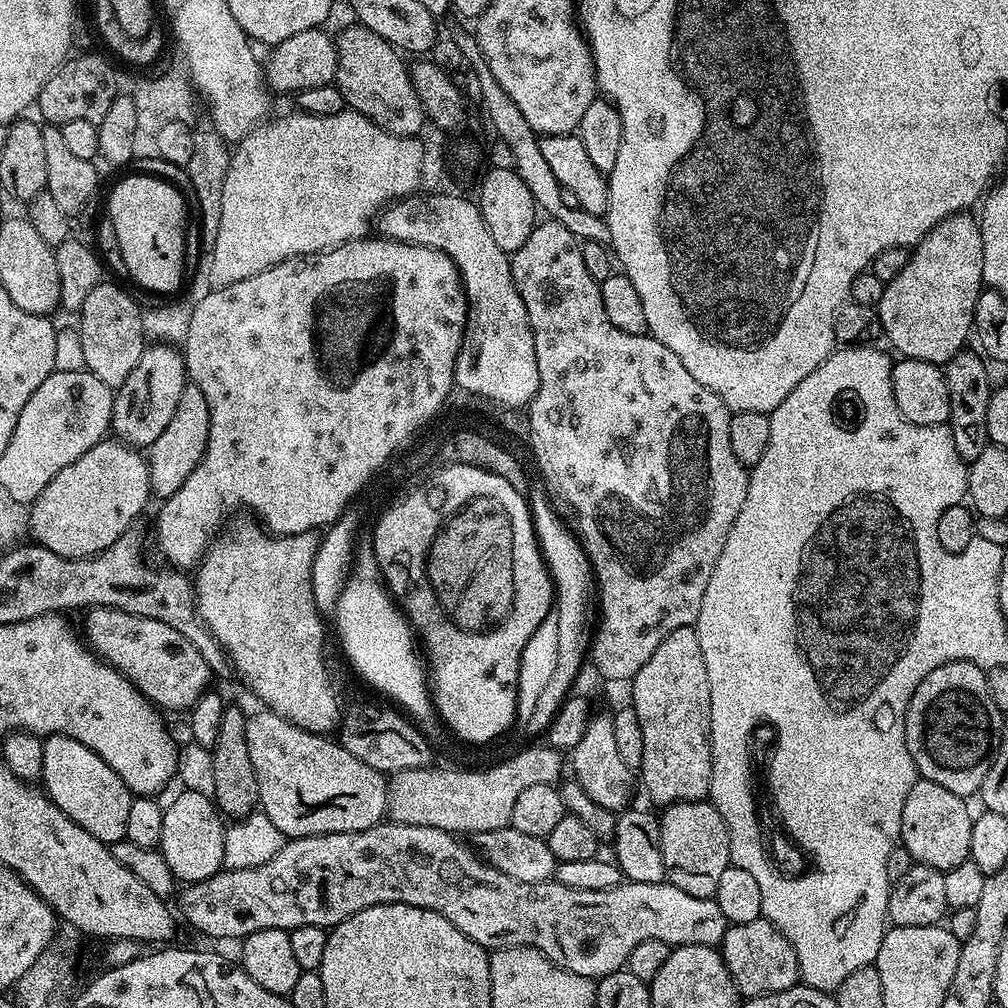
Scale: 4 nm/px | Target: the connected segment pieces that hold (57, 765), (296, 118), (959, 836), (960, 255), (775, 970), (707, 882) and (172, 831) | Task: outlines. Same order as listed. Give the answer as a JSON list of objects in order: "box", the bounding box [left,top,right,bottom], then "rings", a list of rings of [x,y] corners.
[{"box":[42,736,134,846],"rings":[[[50,736],[44,740],[44,774],[42,788],[49,800],[54,801],[58,810],[66,814],[86,834],[94,834],[103,844],[111,846],[126,837],[126,822],[130,815],[130,802],[134,794],[118,778],[94,750],[82,746],[69,736]]]},{"box":[208,110,423,289],"rings":[[[301,110],[294,111],[293,116],[280,116],[277,120],[269,119],[261,122],[248,132],[232,152],[232,160],[227,161],[228,169],[222,186],[220,201],[222,202],[222,218],[218,222],[218,238],[214,242],[214,250],[208,259],[208,285],[209,289],[225,288],[234,282],[242,282],[242,278],[250,278],[278,262],[288,260],[291,256],[308,256],[312,252],[324,252],[327,248],[334,248],[338,244],[345,244],[348,240],[363,237],[368,223],[375,221],[380,213],[392,203],[393,200],[402,200],[413,195],[421,187],[419,171],[423,146],[421,141],[413,136],[396,136],[374,123],[369,117],[356,111],[345,110],[329,116],[313,116]]]},{"box":[899,779,974,873],"rings":[[[917,779],[915,786],[906,794],[906,806],[902,806],[902,822],[900,823],[899,843],[912,855],[917,864],[925,864],[946,873],[954,866],[970,857],[970,830],[974,819],[973,813],[968,813],[965,797],[950,794],[946,786],[938,786],[938,782]]]},{"box":[878,211,985,366],"rings":[[[967,211],[958,212],[955,216],[948,216],[942,222],[938,222],[938,226],[934,226],[928,231],[919,244],[911,249],[910,255],[912,257],[908,260],[908,265],[889,282],[884,288],[884,293],[880,296],[880,304],[878,303],[878,311],[880,313],[880,327],[883,335],[888,336],[888,340],[894,347],[900,351],[901,357],[910,360],[921,360],[922,362],[930,362],[931,364],[939,364],[941,366],[953,360],[957,354],[965,347],[964,344],[970,340],[970,333],[973,331],[974,325],[972,319],[976,313],[976,303],[980,297],[982,289],[985,287],[984,282],[984,235],[980,233],[980,222],[975,215],[969,214]]]},{"box":[718,918,800,997],"rings":[[[761,918],[754,922],[728,924],[724,937],[719,942],[718,951],[741,997],[769,996],[775,992],[785,992],[797,987],[800,980],[798,954],[794,954],[794,946],[790,946],[786,937],[769,920]]]},{"box":[659,799,730,898],"rings":[[[707,799],[669,804],[659,813],[660,849],[667,883],[694,894],[694,898],[715,897],[722,870],[730,866],[730,838],[722,814]]]},{"box":[159,790,226,885],"rings":[[[180,790],[164,808],[162,838],[159,850],[170,862],[170,870],[177,881],[185,885],[209,880],[224,868],[224,830],[226,824],[212,796]]]}]

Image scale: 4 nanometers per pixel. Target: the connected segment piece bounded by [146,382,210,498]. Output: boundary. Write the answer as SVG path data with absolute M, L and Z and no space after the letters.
M185 383L182 398L178 398L178 410L174 410L174 418L170 418L170 426L158 434L146 452L148 462L148 486L153 497L167 498L190 478L204 452L208 448L208 431L210 430L210 410L206 406L206 398L202 390L194 383Z

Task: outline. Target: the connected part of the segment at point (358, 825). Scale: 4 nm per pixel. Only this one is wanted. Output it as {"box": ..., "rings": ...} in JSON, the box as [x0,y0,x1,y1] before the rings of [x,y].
{"box":[246,711,390,838],"rings":[[[259,711],[248,716],[246,746],[250,750],[250,762],[254,766],[260,791],[259,807],[268,815],[270,822],[278,826],[285,838],[325,836],[335,832],[361,832],[373,828],[385,819],[390,787],[385,773],[366,766],[366,762],[354,758],[350,750],[346,750],[327,735],[308,732],[305,728],[291,724],[277,712]]]}

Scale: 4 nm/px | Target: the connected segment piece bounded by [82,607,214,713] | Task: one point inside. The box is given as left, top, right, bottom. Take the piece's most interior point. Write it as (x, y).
(164, 666)

